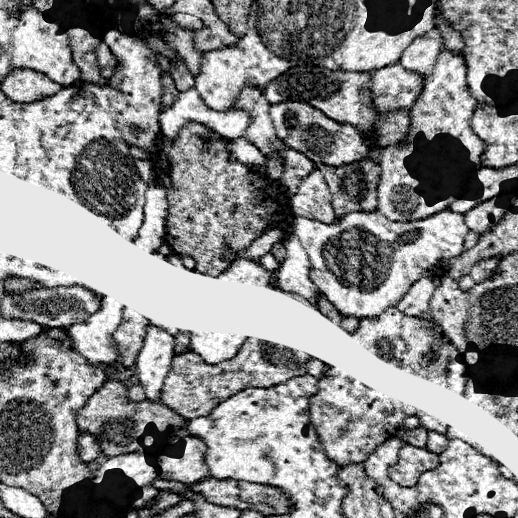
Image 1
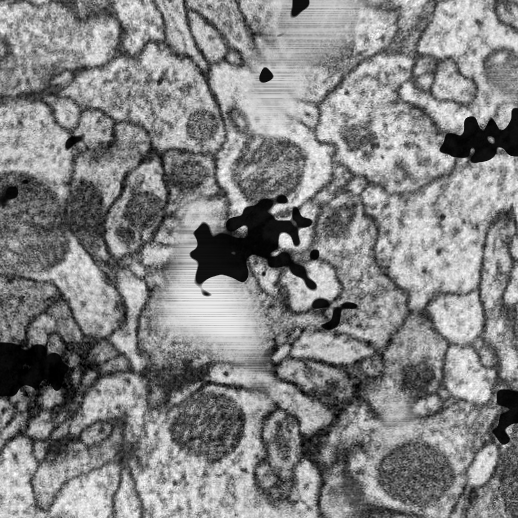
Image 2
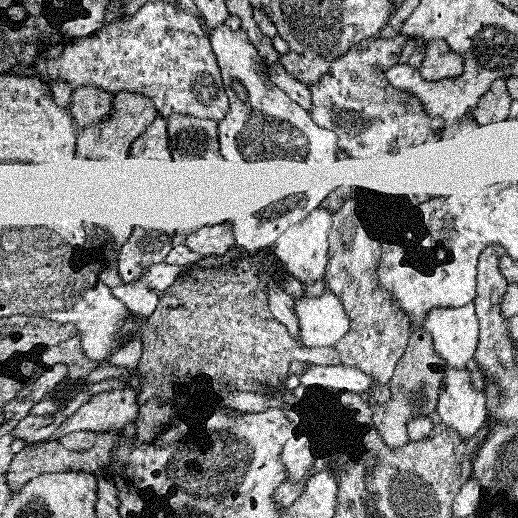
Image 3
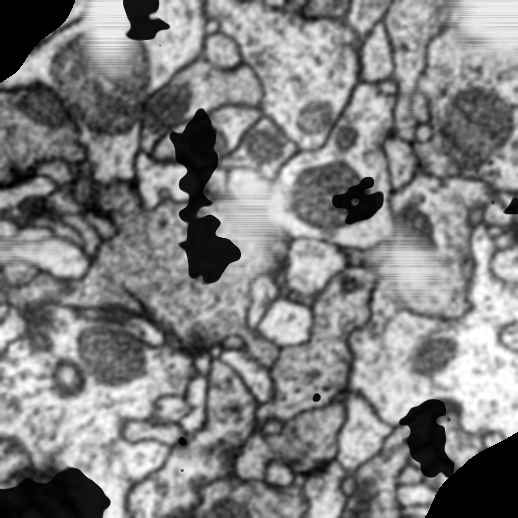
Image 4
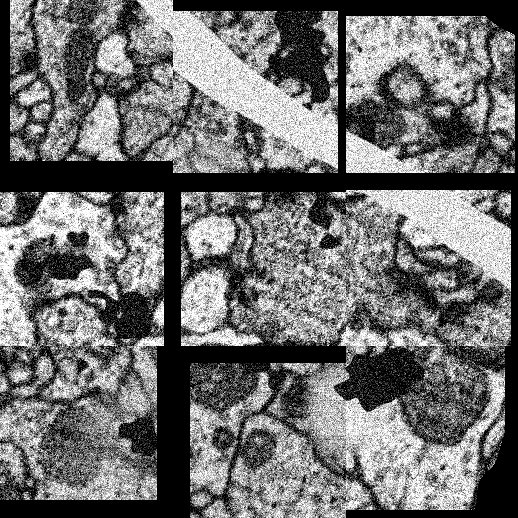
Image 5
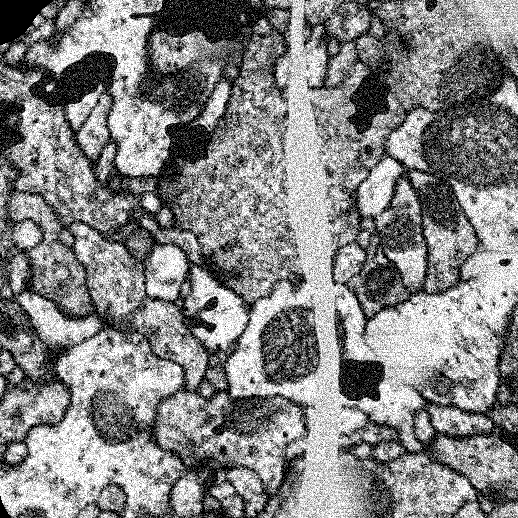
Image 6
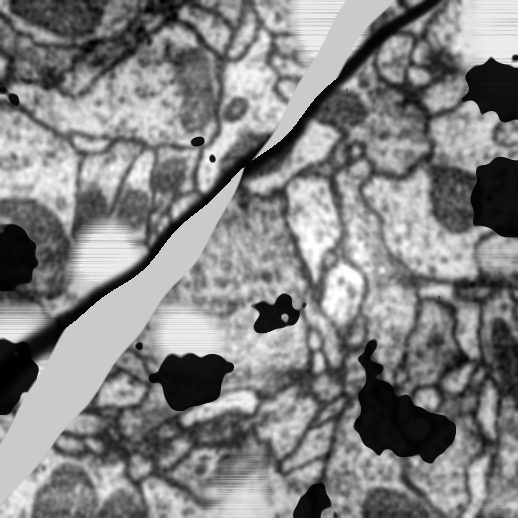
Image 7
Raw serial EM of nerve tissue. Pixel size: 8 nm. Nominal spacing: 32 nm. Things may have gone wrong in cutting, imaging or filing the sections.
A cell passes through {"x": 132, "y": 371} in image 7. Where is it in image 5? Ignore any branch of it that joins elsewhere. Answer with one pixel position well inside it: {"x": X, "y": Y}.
{"x": 405, "y": 261}

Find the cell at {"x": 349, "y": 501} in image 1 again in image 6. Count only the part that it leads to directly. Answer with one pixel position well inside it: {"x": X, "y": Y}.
{"x": 112, "y": 499}

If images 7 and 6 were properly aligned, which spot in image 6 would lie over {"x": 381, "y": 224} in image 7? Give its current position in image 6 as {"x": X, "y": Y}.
{"x": 152, "y": 352}

